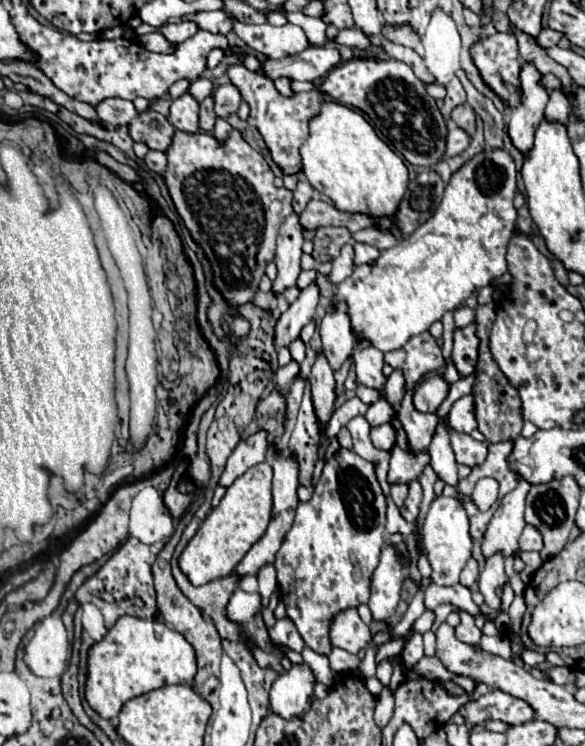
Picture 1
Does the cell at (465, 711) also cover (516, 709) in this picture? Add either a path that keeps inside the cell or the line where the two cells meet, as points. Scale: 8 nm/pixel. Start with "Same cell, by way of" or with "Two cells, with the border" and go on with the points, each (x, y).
Same cell, by way of (486, 711), (504, 717)

